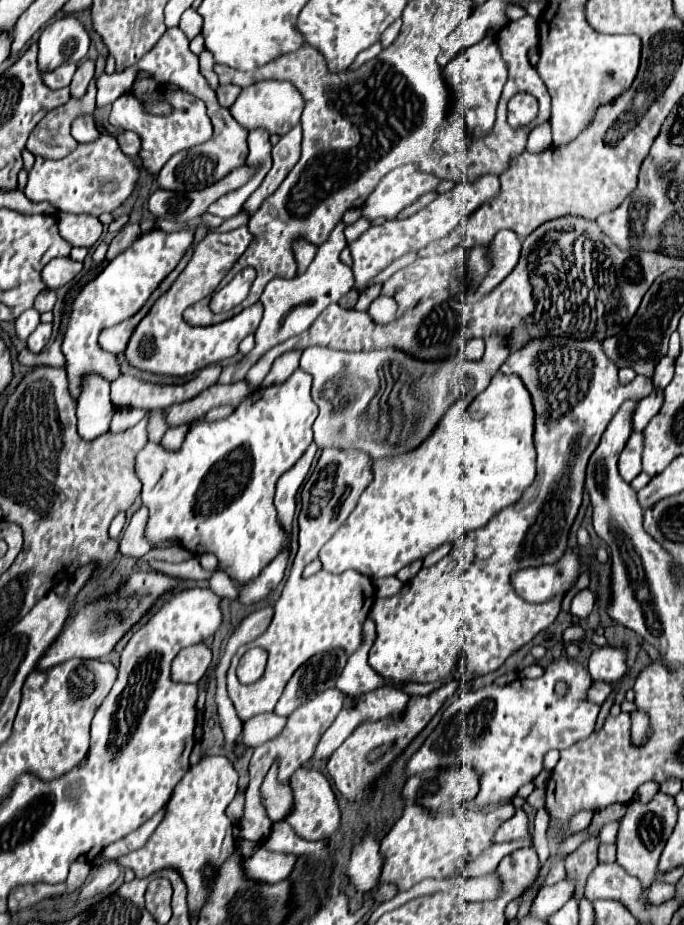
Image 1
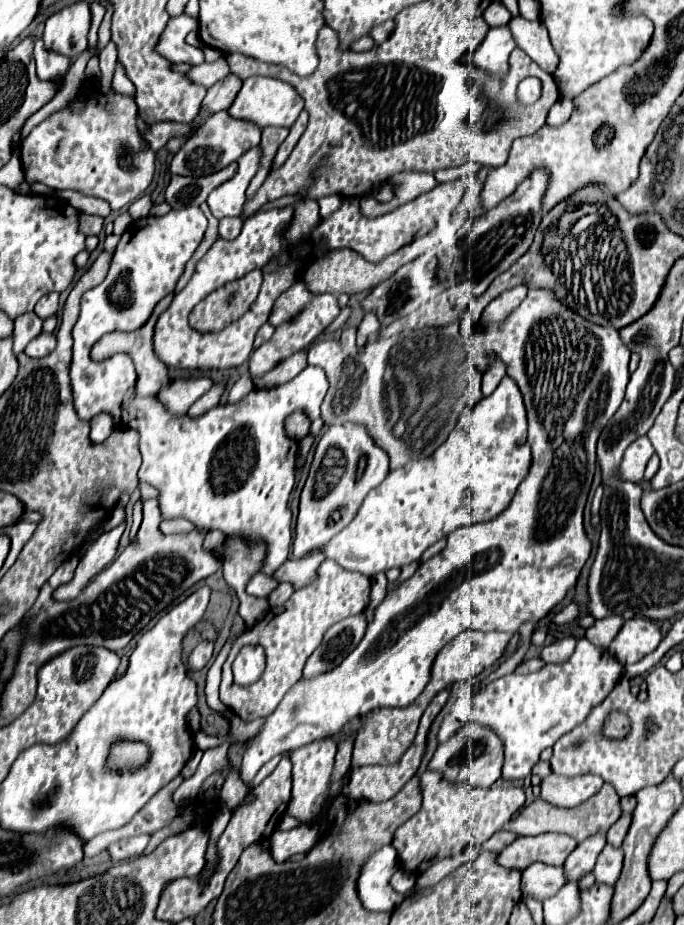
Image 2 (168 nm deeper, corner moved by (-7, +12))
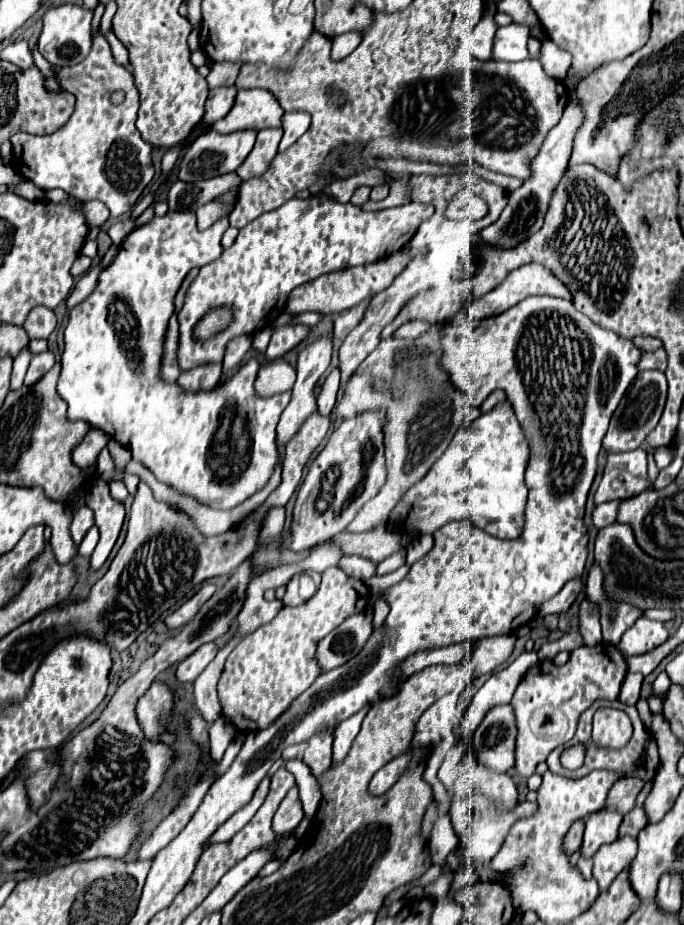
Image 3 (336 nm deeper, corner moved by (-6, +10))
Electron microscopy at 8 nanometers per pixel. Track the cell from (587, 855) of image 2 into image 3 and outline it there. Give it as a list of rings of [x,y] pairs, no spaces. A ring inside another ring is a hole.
[[[609,806],[591,814],[585,820],[585,836],[583,836],[581,856],[591,858],[599,846],[603,846],[605,842],[609,842],[609,844],[615,842],[621,818],[623,816],[615,808],[609,808]]]

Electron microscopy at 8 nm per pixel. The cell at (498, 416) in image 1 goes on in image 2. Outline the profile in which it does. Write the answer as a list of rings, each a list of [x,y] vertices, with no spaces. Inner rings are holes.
[[[504,376],[490,396],[482,398],[468,414],[460,414],[446,442],[436,448],[432,456],[408,462],[398,470],[390,470],[390,474],[368,492],[356,518],[342,532],[338,532],[320,552],[326,558],[336,560],[342,568],[366,576],[376,576],[378,572],[386,572],[390,568],[402,568],[412,560],[418,560],[426,548],[430,548],[442,536],[458,530],[460,526],[490,520],[500,514],[500,510],[504,510],[514,498],[516,488],[526,478],[530,466],[532,450],[528,444],[524,398],[518,384],[510,376]]]

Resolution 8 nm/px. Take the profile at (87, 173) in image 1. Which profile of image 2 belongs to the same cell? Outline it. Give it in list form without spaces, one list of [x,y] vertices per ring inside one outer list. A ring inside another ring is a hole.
[[[90,80],[82,84],[82,94],[86,96],[86,108],[80,114],[74,114],[66,108],[58,110],[52,116],[48,116],[44,122],[40,122],[22,142],[22,164],[26,172],[26,182],[28,184],[40,182],[54,190],[76,190],[84,196],[102,198],[112,206],[112,210],[120,210],[132,204],[150,186],[154,168],[156,168],[154,152],[140,138],[140,132],[136,126],[134,100],[124,100],[122,96],[116,96],[114,92],[102,94],[96,88],[96,84]]]

